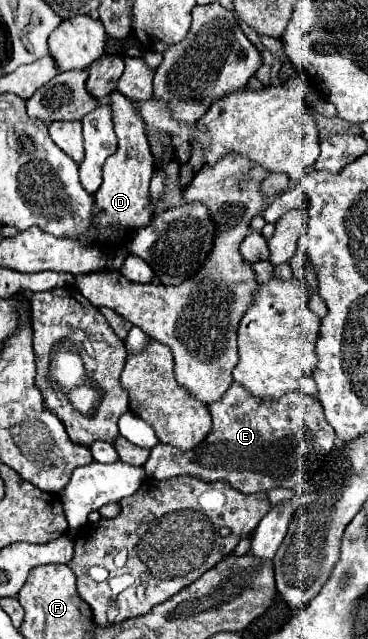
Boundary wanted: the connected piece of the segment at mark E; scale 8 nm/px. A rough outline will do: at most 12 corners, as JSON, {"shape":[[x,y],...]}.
{"shape":[[232,383],[198,449],[158,443],[144,471],[300,487],[334,449],[320,401]]}

